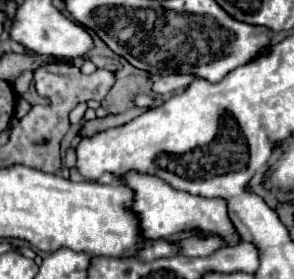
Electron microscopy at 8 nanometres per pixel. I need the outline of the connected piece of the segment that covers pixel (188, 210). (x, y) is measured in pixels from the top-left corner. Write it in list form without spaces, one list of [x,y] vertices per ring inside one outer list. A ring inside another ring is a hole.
[[[127,171],[121,177],[125,187],[133,189],[133,203],[131,203],[131,211],[137,215],[139,219],[139,235],[143,241],[159,241],[159,239],[167,239],[173,233],[179,233],[183,229],[183,223],[191,225],[191,229],[203,229],[203,231],[211,231],[215,235],[219,235],[221,239],[225,239],[227,245],[237,245],[239,237],[233,229],[233,223],[227,217],[227,199],[221,197],[199,197],[199,195],[191,195],[187,191],[179,191],[175,187],[171,187],[167,181],[163,181],[157,175],[147,175],[147,173],[139,173],[139,171]]]

